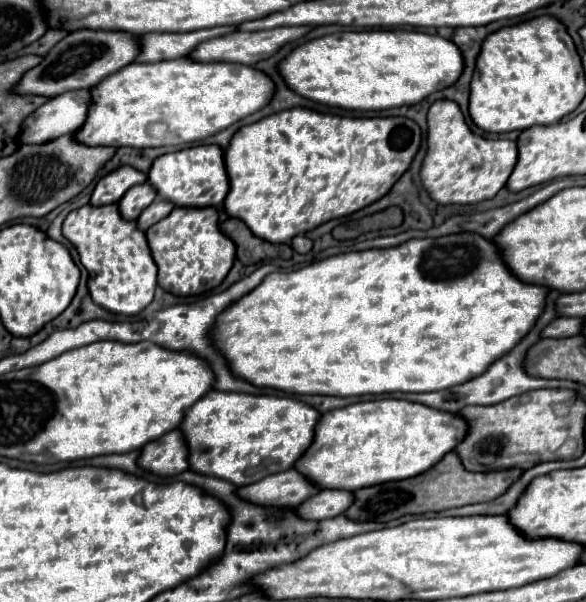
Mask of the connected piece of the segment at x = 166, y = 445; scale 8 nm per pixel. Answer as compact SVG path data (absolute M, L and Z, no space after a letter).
M175 429L161 439L147 443L141 449L139 465L157 475L177 475L189 469L189 445L183 441L183 431Z

